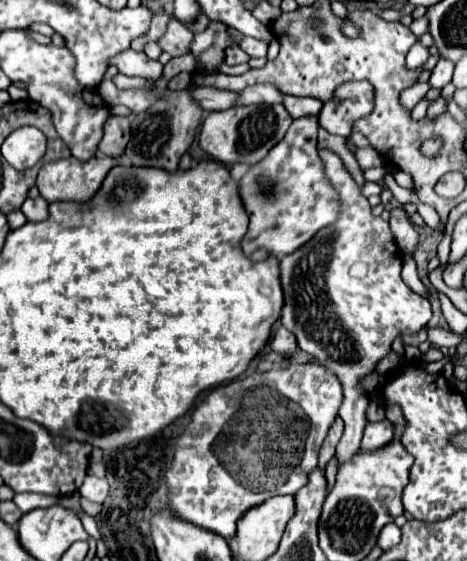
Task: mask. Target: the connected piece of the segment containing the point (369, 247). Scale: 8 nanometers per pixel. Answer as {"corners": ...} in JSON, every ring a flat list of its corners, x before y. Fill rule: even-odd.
{"corners":[[321,150,319,156,325,164,325,176,341,200,339,218,321,228,301,250,281,256,281,284,285,292,281,324,295,334,299,348,331,370,343,386,345,398,339,416,345,422,345,430,337,444,341,464,359,450,367,422,365,410,369,398,359,388,361,380,391,352,397,336,417,334,427,326,431,304,401,280,401,250,389,224,371,214,367,198,339,156,329,150]]}

